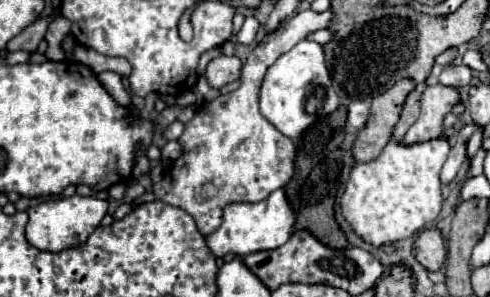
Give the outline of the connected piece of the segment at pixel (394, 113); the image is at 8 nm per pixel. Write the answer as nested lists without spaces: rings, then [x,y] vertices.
[[[402,79],[392,89],[374,97],[370,107],[370,119],[366,127],[358,133],[358,139],[352,149],[358,161],[376,159],[382,153],[386,143],[392,139],[392,131],[394,125],[400,121],[404,101],[414,87],[416,85],[412,79]]]

